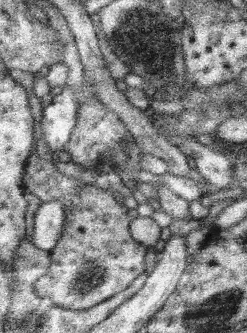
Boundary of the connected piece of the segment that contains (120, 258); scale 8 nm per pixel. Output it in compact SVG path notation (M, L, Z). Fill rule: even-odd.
M43 137L35 144L25 174L25 188L42 203L62 201L66 211L65 229L51 250L49 274L35 284L42 298L49 298L56 307L88 310L124 292L146 270L145 244L131 235L133 221L128 209L112 192L83 183L76 177L62 174L52 162L51 148Z

